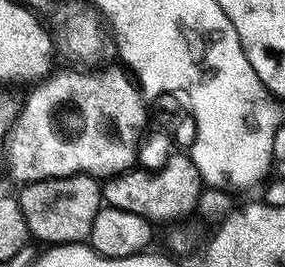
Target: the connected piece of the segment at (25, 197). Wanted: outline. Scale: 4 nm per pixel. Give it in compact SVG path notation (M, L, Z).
M70 175L56 179L42 179L32 183L24 183L18 188L17 198L21 205L21 213L25 213L25 225L29 225L31 239L40 239L43 245L61 243L87 243L91 238L94 218L104 206L103 188L100 180L93 175Z

